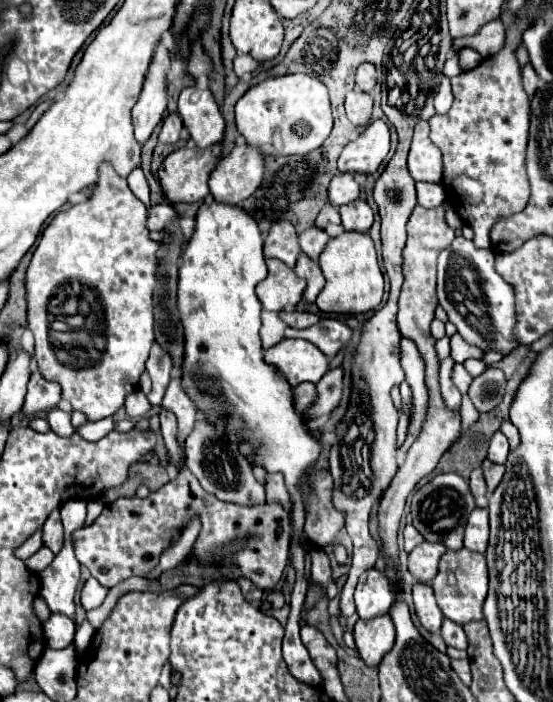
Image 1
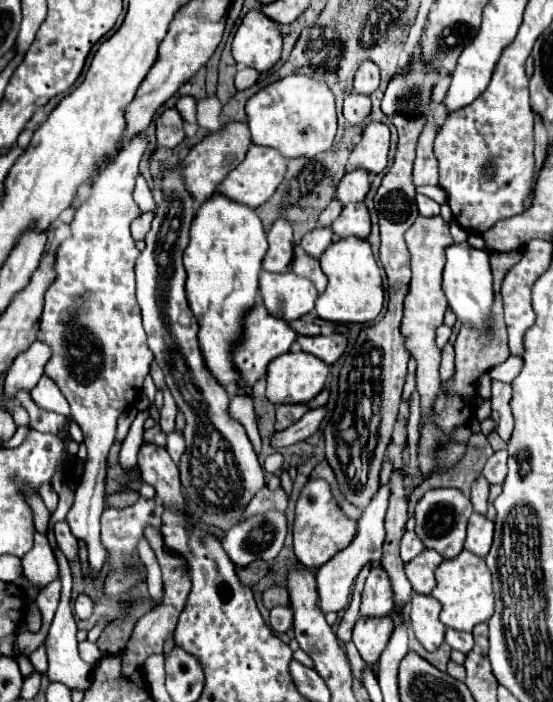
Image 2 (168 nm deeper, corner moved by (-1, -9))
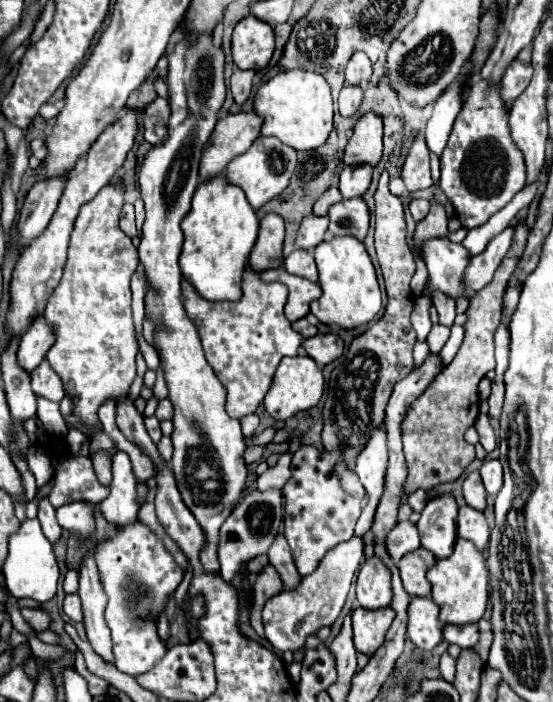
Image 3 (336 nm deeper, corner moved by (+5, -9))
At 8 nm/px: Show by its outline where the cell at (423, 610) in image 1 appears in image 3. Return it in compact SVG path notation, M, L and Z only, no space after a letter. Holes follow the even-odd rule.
M413 597L409 603L407 637L425 651L431 651L441 639L443 625L439 623L439 607L429 597Z

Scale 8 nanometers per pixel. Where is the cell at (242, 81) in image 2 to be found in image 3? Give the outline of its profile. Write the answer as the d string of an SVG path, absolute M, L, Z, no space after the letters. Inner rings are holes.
M235 69L231 75L231 93L237 105L243 105L249 95L251 95L251 87L253 87L253 71L241 71Z

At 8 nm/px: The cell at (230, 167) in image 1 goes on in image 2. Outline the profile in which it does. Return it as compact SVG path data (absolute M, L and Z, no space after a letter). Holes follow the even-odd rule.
M253 145L247 151L245 159L219 183L217 193L225 195L227 199L231 199L235 203L247 205L249 209L255 209L255 207L265 203L273 195L273 191L281 183L281 177L285 175L285 167L287 167L287 159L281 157L277 151L273 151L271 147L257 147L257 145Z

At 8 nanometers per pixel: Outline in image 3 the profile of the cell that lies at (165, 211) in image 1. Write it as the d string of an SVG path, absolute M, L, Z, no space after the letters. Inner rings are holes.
M125 203L123 205L119 225L121 225L121 229L123 229L125 235L129 235L129 237L135 237L137 235L137 231L135 231L135 211L133 211L133 205L131 203Z

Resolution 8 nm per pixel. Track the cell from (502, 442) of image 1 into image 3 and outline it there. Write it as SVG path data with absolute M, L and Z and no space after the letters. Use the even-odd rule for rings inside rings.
M495 459L495 461L483 461L481 465L481 477L483 477L483 485L487 489L489 495L497 495L501 485L503 485L503 471L501 471L501 463Z

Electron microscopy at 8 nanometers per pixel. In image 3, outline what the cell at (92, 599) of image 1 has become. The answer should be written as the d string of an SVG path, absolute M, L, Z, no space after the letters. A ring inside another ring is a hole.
M77 593L65 597L65 601L63 601L63 611L65 611L65 615L67 615L71 621L81 621L81 619L83 619L83 615L81 615L81 599L79 599Z

